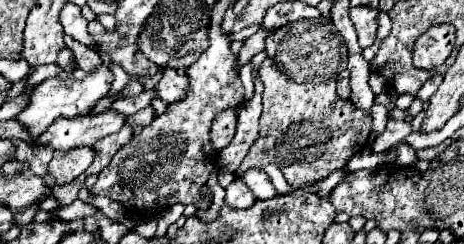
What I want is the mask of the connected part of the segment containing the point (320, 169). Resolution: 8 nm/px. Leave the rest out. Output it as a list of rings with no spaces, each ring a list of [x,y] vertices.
[[[264,61],[258,73],[264,81],[260,137],[240,163],[236,177],[242,177],[250,169],[264,169],[268,163],[276,163],[288,185],[298,189],[304,183],[326,179],[330,173],[342,169],[350,157],[368,145],[372,117],[352,105],[352,101],[336,95],[336,79],[324,83],[296,83],[276,69],[272,61]]]

